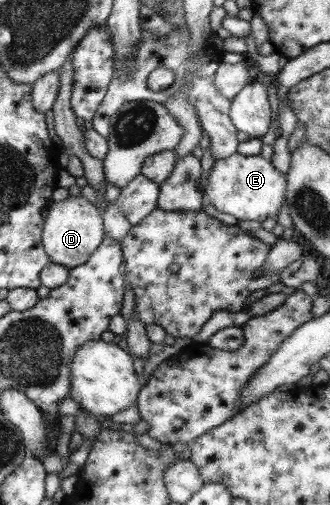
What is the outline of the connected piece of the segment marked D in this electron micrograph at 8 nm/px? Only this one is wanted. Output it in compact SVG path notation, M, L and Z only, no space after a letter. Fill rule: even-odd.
M81 195L68 196L62 201L49 204L48 214L43 220L41 243L50 263L66 268L84 264L104 237L101 213Z

